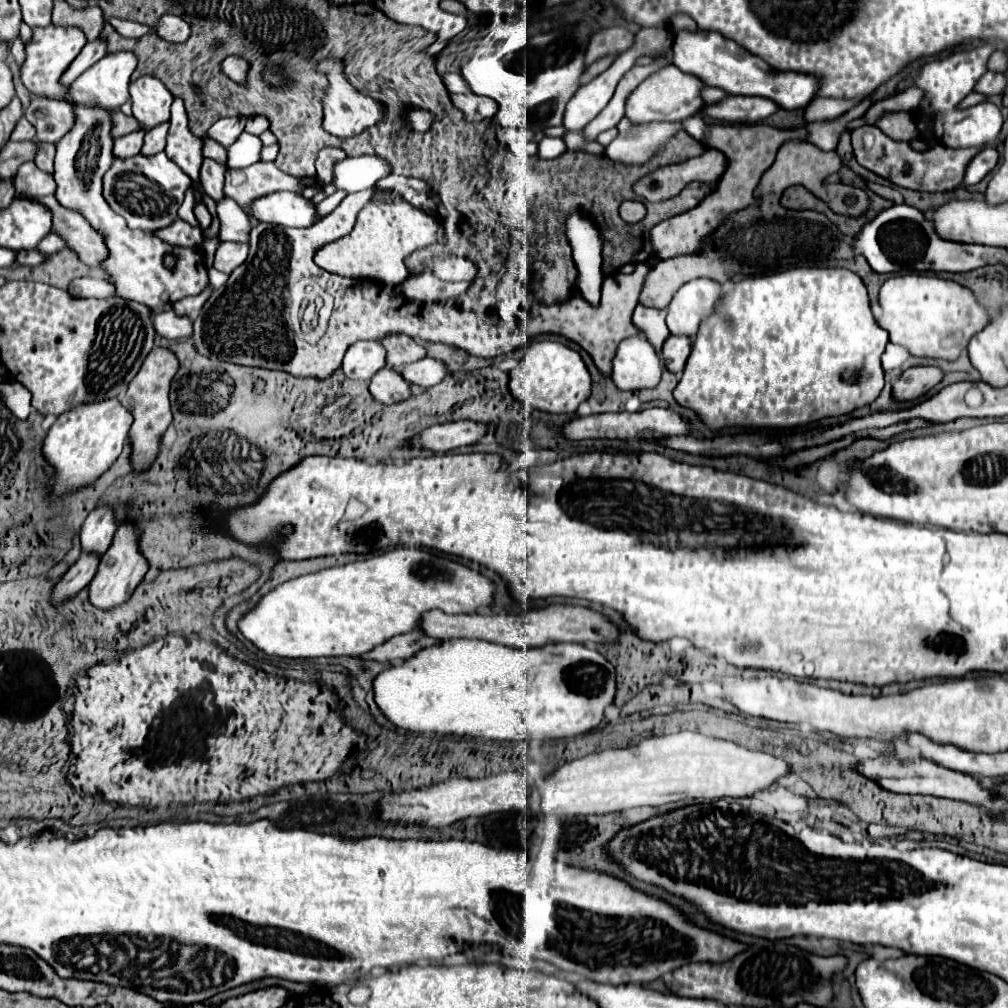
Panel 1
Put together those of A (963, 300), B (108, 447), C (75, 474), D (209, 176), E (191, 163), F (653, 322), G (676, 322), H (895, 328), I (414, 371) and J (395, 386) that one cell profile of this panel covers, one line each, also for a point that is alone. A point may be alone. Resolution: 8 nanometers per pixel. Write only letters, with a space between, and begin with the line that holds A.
A H
B C
D
E
F
G
I
J

